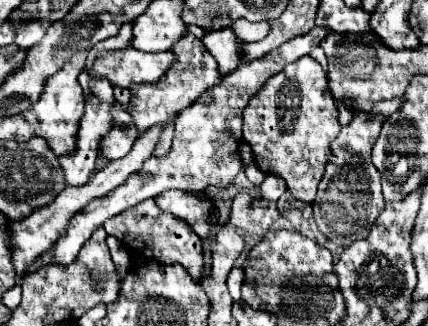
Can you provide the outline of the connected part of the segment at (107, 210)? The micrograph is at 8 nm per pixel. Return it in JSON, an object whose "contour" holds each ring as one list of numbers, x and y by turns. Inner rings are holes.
{"contour":[[316,26,316,28,312,28,312,32,284,42,276,50,268,52,264,58,254,60,254,62,240,66,234,72,226,74,224,80,220,84,216,84,216,88,210,88,208,92,204,92,200,96,200,100,196,100,192,106,184,108,178,114,178,118,174,122,176,132,174,132,174,140,172,140,172,148,168,152,168,156,148,158,144,162,142,170,132,174,122,186,118,186,104,198,92,200,92,204,88,204,86,208,76,212,76,216,72,216,64,236,60,236,60,240,52,246,52,252,46,252,44,256,40,256,40,260,36,260,36,264,26,272,34,272,48,264,72,264,72,260,76,260,84,242,108,218,114,218,120,212,124,212,126,208,132,208,148,198,156,198,164,190,174,188,174,190,184,190,184,192,200,192,200,190,206,190,208,186,216,186,220,190,228,188,230,182,236,178,236,174,242,170,240,152,238,152,238,146,242,142,242,110,248,106,252,96,264,86,264,82,268,78,276,76,286,64,296,62,298,58,306,56,314,46,320,46,320,40,324,40,324,36,328,36,328,32,332,32,332,30]]}

